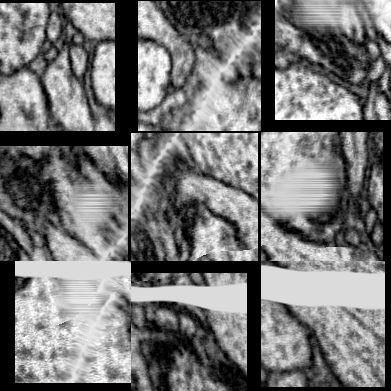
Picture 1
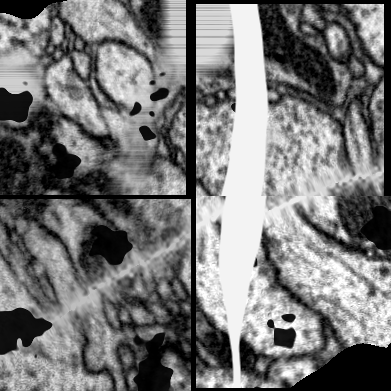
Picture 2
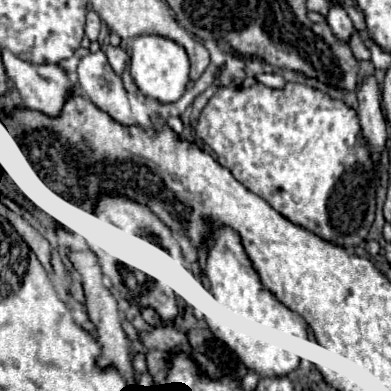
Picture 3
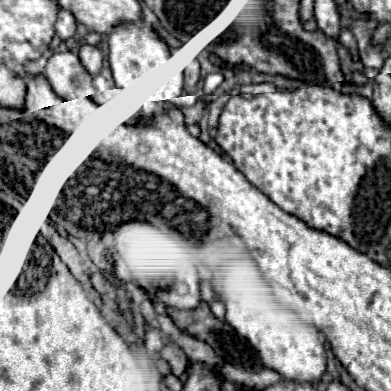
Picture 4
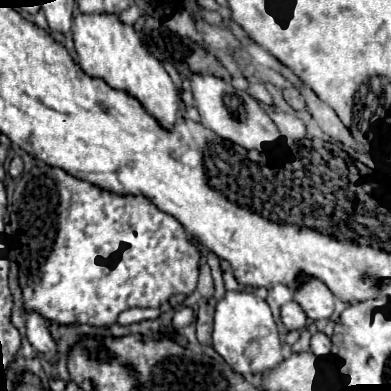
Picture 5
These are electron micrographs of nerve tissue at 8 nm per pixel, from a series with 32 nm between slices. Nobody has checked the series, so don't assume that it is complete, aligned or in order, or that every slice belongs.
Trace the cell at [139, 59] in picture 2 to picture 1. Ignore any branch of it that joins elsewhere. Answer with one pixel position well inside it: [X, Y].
[142, 73]

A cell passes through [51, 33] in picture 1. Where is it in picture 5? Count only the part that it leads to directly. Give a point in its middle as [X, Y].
[320, 346]

